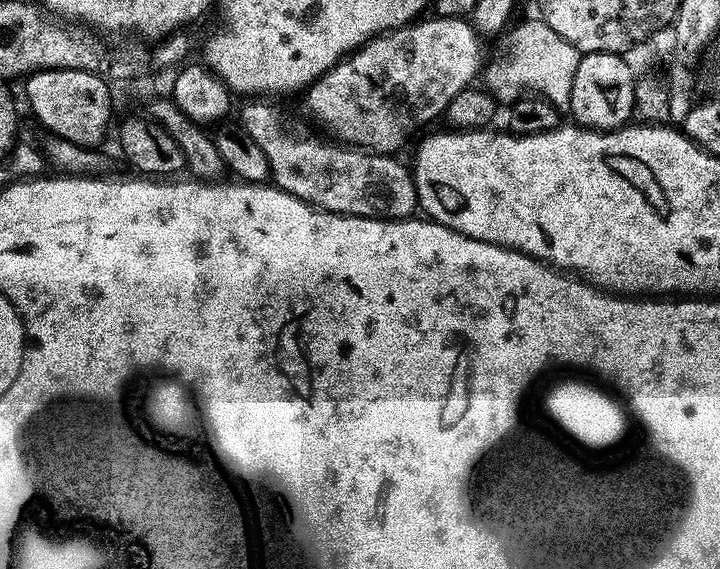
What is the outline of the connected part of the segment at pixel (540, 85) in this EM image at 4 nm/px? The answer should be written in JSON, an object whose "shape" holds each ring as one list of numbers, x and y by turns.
{"shape":[[539,18,524,20,514,28,507,33,508,53,497,64,487,65,487,91,500,102,512,102,525,94,535,94,545,96,551,104,561,110,567,109,572,103,574,74,580,65,582,53,570,46,566,38,554,34,554,30,550,30,550,26]]}

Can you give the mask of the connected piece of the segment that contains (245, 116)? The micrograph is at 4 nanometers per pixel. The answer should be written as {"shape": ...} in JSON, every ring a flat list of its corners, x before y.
{"shape":[[248,102,244,109,240,112,240,120,244,123,243,135,255,147,259,148,269,162,269,170,271,172,270,180,277,188,281,188,283,192,288,192,291,196,297,196,299,200,304,200,307,204,317,208,323,208,325,212,338,212,341,216,373,216,376,220,407,220,413,215,412,211,417,211,418,201,416,199,416,182,413,173,407,168,398,166,395,162,395,155,377,154,371,150,346,150,345,145,340,142,333,142,331,139,323,138,319,140,316,136,300,136,300,132,296,128,284,128,284,124,280,121,280,112,272,105,272,102]]}

